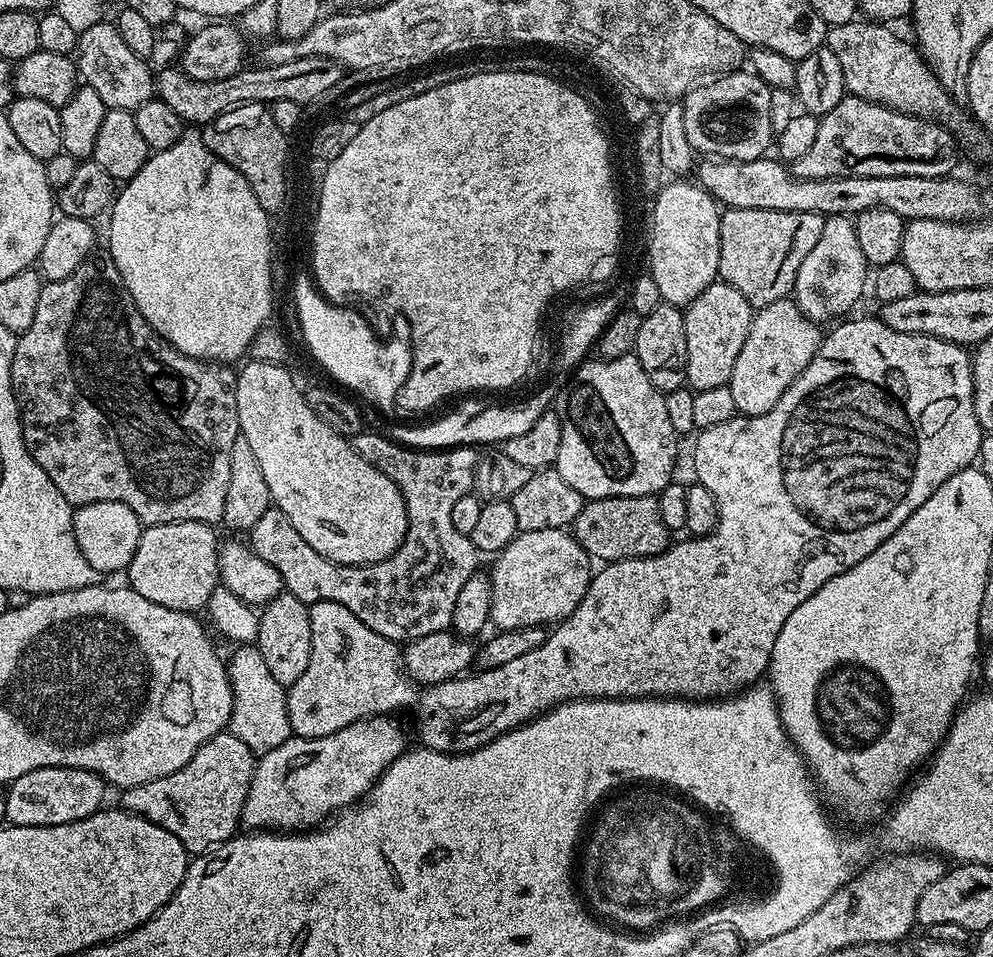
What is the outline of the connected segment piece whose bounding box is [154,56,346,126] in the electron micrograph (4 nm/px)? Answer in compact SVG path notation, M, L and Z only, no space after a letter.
M302 58L294 62L285 62L283 66L251 66L233 74L230 78L222 78L214 82L198 82L190 78L183 68L173 66L157 71L154 76L155 99L166 102L178 118L184 120L185 125L203 126L209 124L218 114L236 108L239 104L262 104L271 106L279 100L298 102L302 106L309 106L319 96L324 96L343 76L345 69L339 64L326 58Z

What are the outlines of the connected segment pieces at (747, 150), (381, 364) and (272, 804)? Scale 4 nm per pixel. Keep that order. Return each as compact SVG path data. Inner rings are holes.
M733 70L697 84L682 100L690 146L708 158L761 159L767 153L764 151L774 144L770 122L771 92L766 81L751 70Z
M300 270L295 274L296 281L292 284L292 304L296 307L296 320L300 323L300 332L304 335L304 344L308 352L337 380L356 392L361 392L368 400L373 400L382 411L391 413L392 403L404 384L406 375L406 344L400 340L392 340L389 344L380 344L372 328L352 308L343 308L340 302L333 302L316 287L315 279L307 271Z
M391 715L371 716L322 738L291 735L280 746L261 755L256 762L254 778L242 806L240 823L248 830L283 830L307 832L323 825L337 810L355 804L367 794L377 778L400 756L404 755L404 728Z

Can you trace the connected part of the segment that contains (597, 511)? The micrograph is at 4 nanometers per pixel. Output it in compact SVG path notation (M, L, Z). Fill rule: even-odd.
M611 496L589 500L570 531L593 561L611 562L657 556L668 548L670 533L658 514L656 496Z

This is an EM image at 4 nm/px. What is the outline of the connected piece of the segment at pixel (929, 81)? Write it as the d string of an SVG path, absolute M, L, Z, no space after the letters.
M853 18L845 24L829 27L826 47L838 54L845 93L896 112L905 112L908 116L935 117L937 121L948 122L958 112L952 97L920 55L919 47L912 42L907 44L888 28L891 27L887 23L873 22L868 18Z

